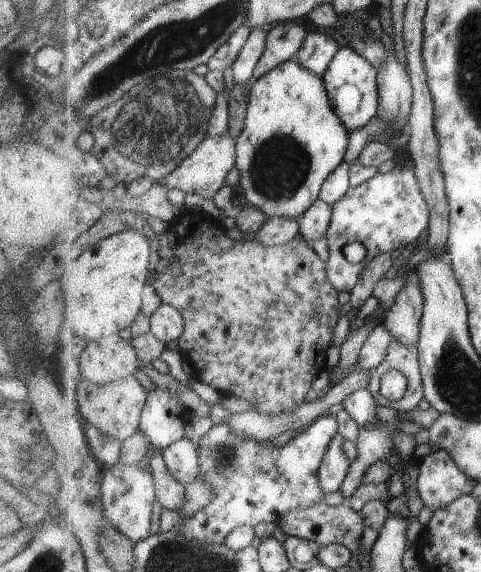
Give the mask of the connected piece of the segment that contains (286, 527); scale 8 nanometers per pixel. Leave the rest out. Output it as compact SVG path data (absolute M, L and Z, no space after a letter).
M346 501L337 506L322 502L322 504L310 506L310 508L294 508L276 524L285 537L300 537L324 546L341 544L352 550L352 552L357 550L357 554L358 548L360 548L360 538L362 532L364 532L364 527L366 527L360 512L351 508Z

